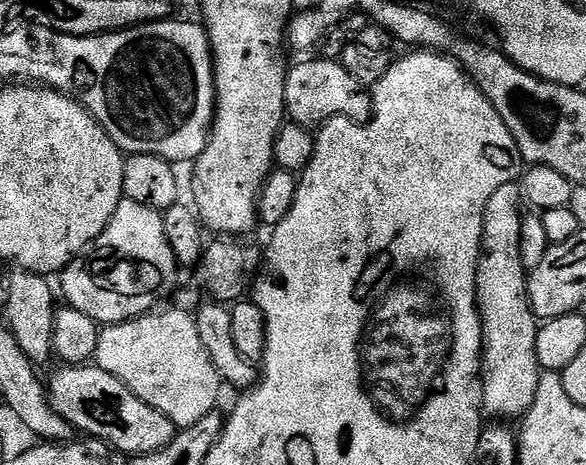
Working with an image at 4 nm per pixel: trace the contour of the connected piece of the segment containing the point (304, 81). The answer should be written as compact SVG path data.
M339 61L300 62L296 67L293 65L284 78L284 109L295 125L305 128L332 118L351 118L363 124L372 117L372 96L361 82L340 66Z

